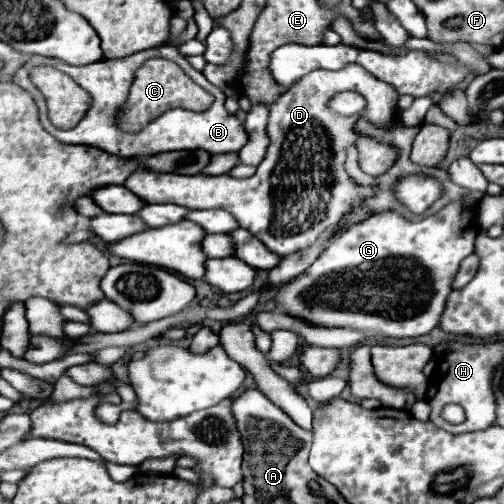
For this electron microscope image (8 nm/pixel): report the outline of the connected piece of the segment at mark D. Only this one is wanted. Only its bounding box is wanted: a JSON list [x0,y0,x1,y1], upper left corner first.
[124,64,398,256]

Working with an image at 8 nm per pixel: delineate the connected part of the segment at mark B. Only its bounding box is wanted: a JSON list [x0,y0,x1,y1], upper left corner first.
[14,46,248,156]

